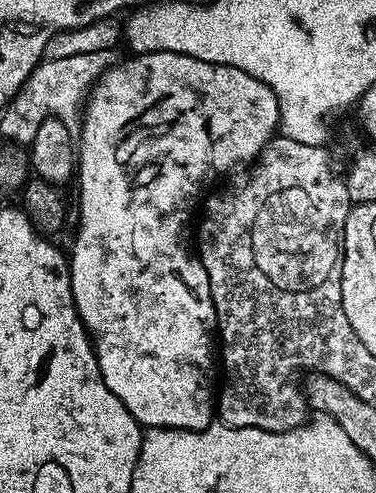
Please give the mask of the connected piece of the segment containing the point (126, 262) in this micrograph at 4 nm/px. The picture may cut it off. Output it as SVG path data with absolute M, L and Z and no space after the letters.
M169 51L133 54L128 58L132 59L126 60L125 63L112 63L97 80L83 105L82 122L78 130L80 223L78 222L76 227L76 240L70 245L72 296L80 319L88 330L88 338L96 348L98 369L102 373L102 381L106 381L106 389L110 389L110 393L114 393L114 397L118 397L118 401L122 401L122 405L130 409L130 413L140 422L141 428L201 431L211 427L214 422L214 400L218 395L218 359L214 352L218 347L218 332L214 301L210 297L210 277L206 277L206 269L199 258L192 256L191 259L188 256L188 251L184 248L184 226L192 215L192 202L196 198L199 200L219 175L234 170L239 163L251 164L272 142L280 126L280 106L278 97L274 97L274 93L262 81L258 81L258 77L250 77L250 73L234 69L230 65L214 65L210 61L198 61L198 57L186 57L182 53Z

